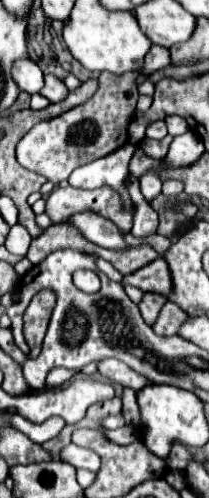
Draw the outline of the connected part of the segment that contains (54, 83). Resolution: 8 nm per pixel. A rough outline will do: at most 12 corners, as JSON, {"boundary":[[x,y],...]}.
{"boundary":[[45,76],[45,86],[39,94],[49,102],[61,102],[69,90],[63,80]]}

